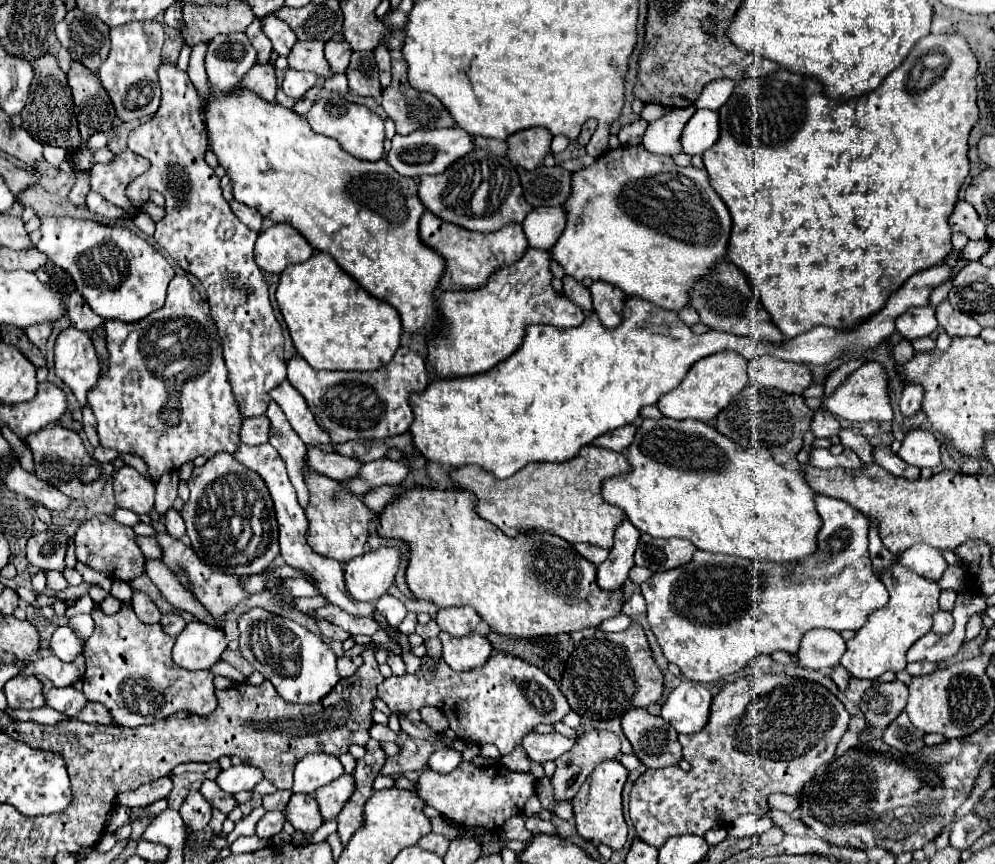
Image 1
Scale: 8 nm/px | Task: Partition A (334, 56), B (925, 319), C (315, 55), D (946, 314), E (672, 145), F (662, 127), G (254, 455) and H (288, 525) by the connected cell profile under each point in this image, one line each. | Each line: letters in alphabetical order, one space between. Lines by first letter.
A
B
C
D
E F
G H

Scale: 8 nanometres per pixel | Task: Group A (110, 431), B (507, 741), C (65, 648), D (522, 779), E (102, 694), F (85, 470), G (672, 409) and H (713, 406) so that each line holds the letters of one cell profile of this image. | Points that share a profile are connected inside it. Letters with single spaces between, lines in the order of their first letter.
A
B
C
D
E
F
G H

